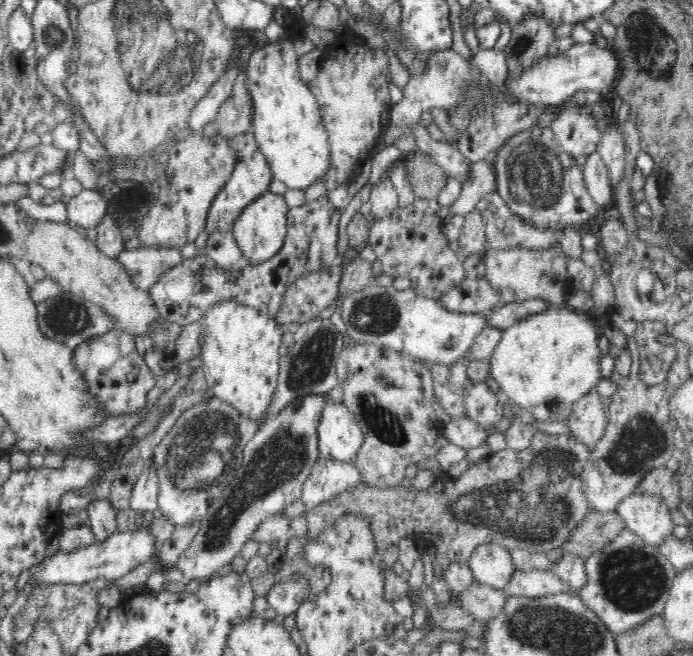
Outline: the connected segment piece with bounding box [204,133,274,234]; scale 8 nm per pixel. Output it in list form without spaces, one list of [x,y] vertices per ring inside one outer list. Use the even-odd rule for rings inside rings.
[[[253,133],[236,135],[229,142],[230,147],[236,153],[236,166],[232,170],[232,176],[220,188],[220,192],[216,194],[216,198],[212,200],[212,204],[208,208],[204,230],[208,231],[209,234],[214,231],[231,231],[234,221],[242,214],[244,207],[270,191],[270,182],[274,177],[266,157],[258,148]]]

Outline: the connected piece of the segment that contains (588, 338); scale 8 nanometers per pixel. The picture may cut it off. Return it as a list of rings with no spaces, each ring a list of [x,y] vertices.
[[[548,305],[540,313],[534,312],[517,324],[502,331],[502,338],[492,353],[490,360],[490,376],[500,386],[499,390],[508,396],[510,402],[518,404],[524,410],[531,411],[540,404],[550,404],[560,400],[560,408],[564,406],[564,420],[569,416],[574,404],[584,395],[596,388],[600,375],[602,354],[598,348],[596,325],[582,313],[555,308]]]

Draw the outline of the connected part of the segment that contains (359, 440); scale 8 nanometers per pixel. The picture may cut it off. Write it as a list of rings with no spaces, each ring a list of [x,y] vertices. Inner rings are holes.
[[[329,399],[324,406],[324,412],[320,418],[317,429],[318,441],[319,441],[319,451],[320,458],[322,459],[332,459],[336,461],[349,462],[352,463],[358,452],[364,443],[364,434],[359,428],[359,424],[356,422],[356,417],[346,408],[346,405],[342,403],[334,403],[332,399]]]

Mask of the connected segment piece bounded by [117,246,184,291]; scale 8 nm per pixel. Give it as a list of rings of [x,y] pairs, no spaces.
[[[145,246],[134,250],[124,249],[118,254],[117,259],[142,291],[149,291],[163,272],[174,268],[184,260],[180,249],[164,247],[155,249]]]

